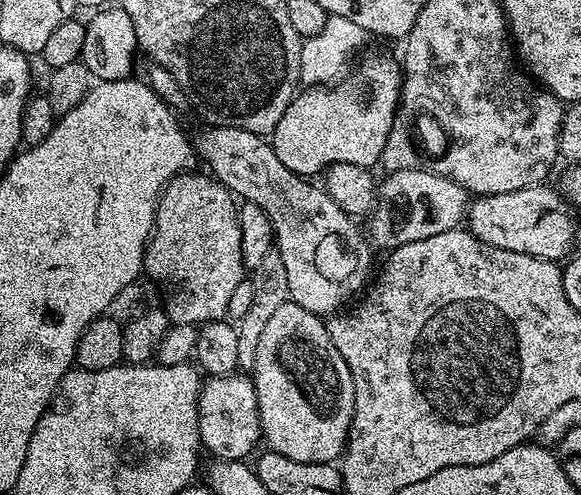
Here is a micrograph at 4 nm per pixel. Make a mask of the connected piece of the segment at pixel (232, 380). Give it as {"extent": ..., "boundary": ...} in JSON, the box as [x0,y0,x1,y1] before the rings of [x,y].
{"extent":[198,372,261,462],"boundary":[[[237,372],[217,378],[209,377],[200,387],[198,412],[200,445],[207,453],[209,450],[213,454],[213,459],[221,462],[238,462],[247,459],[247,454],[256,445],[261,445],[258,396],[256,386],[247,373]]]}

